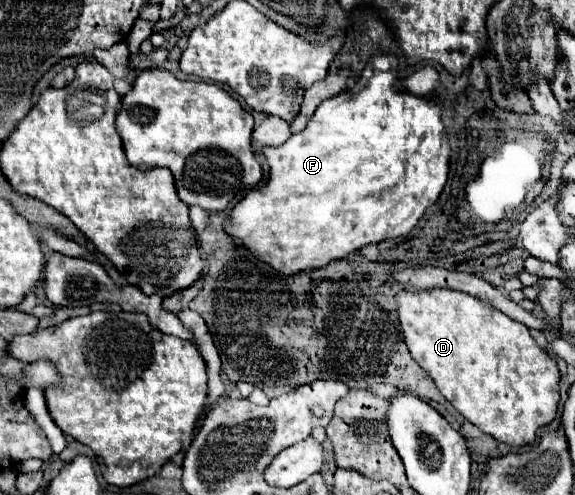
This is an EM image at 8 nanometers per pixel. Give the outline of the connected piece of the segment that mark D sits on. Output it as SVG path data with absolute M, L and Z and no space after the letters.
M447 288L427 292L405 290L397 296L397 302L405 344L413 360L433 378L439 392L479 430L509 446L525 446L535 440L541 426L555 420L559 404L559 368L557 362L531 338L525 324L513 322L501 310L479 298Z

